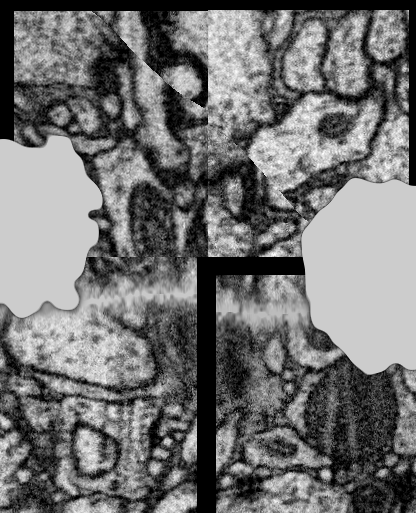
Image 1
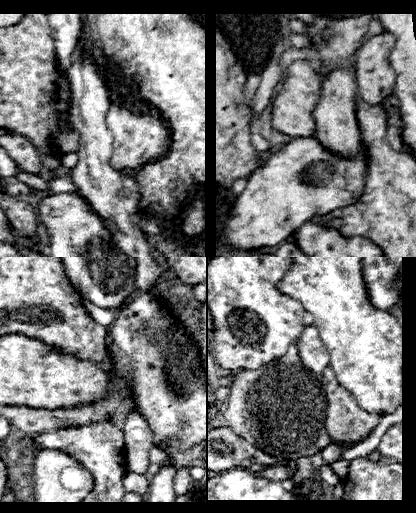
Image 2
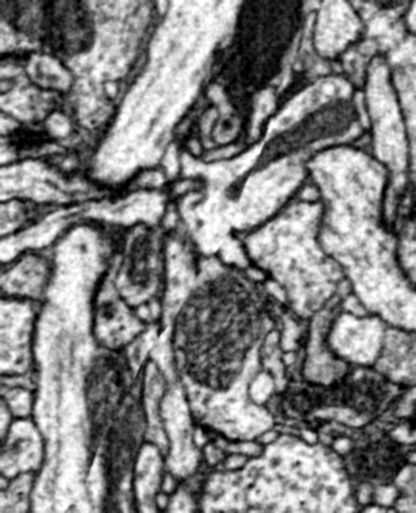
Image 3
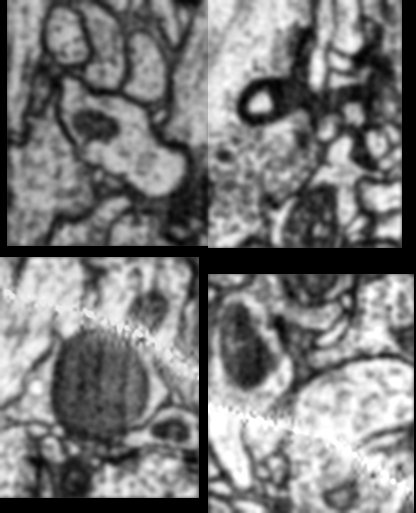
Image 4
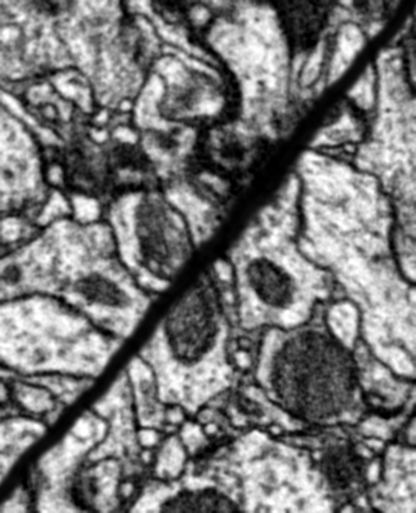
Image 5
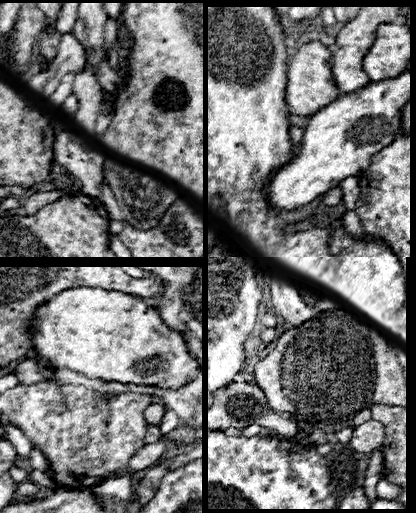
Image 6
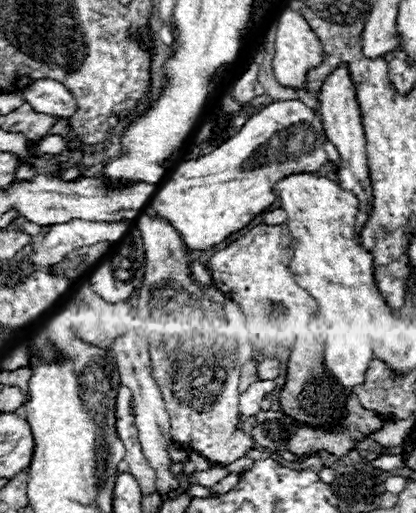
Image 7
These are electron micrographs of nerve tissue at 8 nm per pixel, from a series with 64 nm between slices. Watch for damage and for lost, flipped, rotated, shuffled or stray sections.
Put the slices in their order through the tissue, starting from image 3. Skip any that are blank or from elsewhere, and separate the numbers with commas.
3, 7, 5, 2, 1, 4, 6

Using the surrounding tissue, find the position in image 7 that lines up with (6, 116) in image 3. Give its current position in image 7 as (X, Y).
(5, 135)

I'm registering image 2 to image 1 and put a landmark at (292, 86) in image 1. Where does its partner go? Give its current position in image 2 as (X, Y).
(283, 133)

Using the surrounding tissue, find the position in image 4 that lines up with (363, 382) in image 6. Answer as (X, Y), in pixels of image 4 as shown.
(64, 397)

